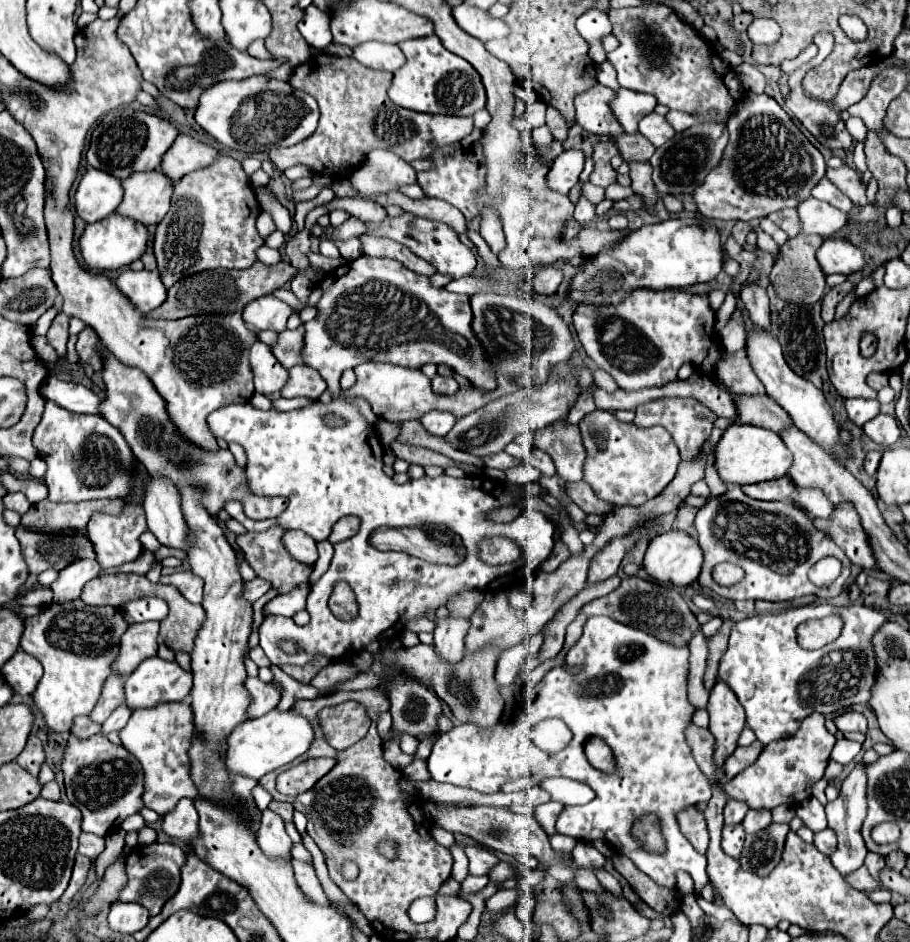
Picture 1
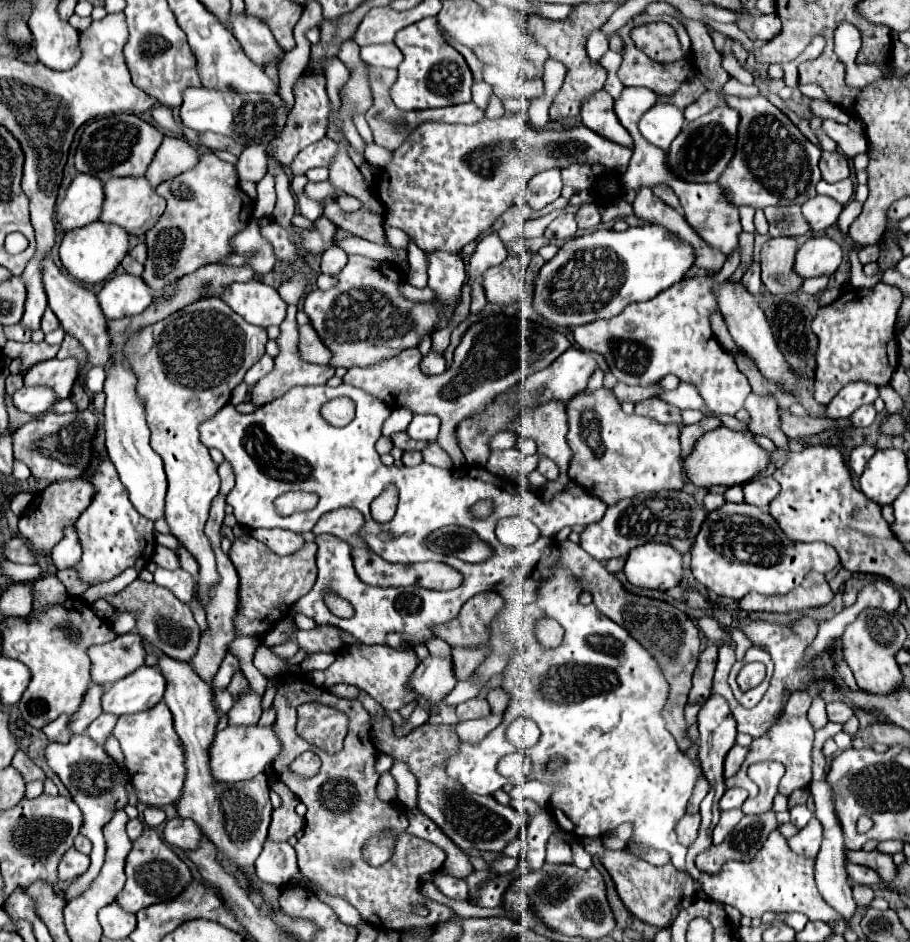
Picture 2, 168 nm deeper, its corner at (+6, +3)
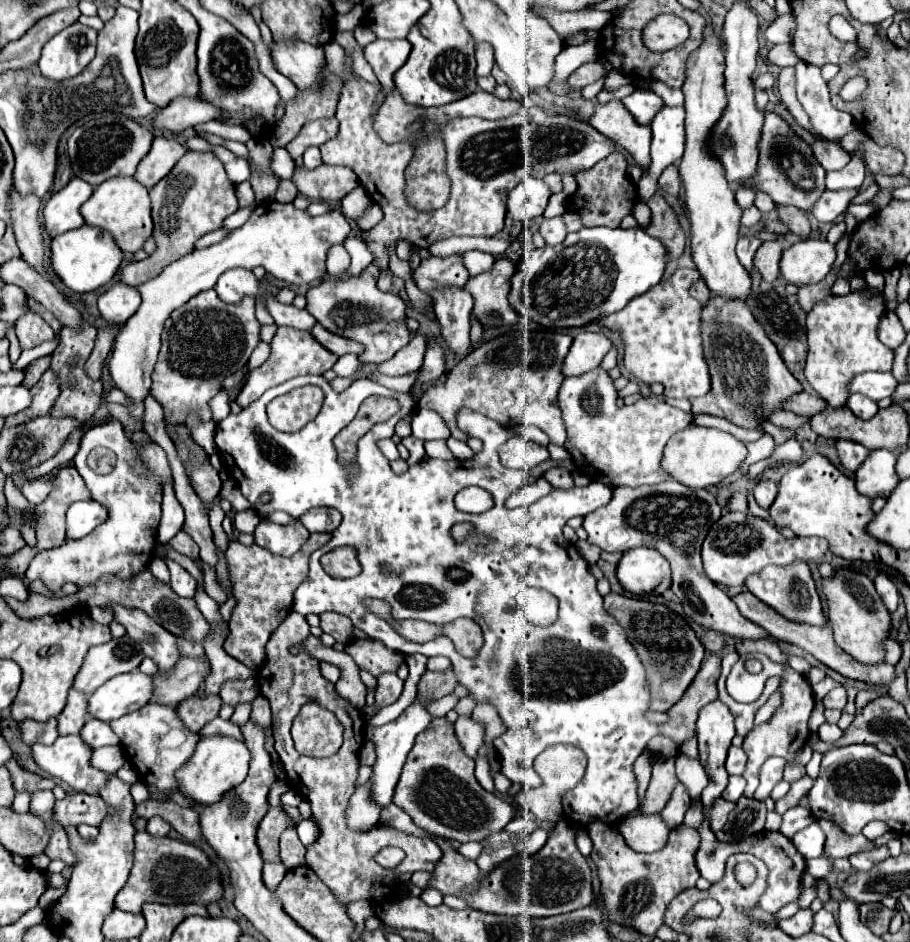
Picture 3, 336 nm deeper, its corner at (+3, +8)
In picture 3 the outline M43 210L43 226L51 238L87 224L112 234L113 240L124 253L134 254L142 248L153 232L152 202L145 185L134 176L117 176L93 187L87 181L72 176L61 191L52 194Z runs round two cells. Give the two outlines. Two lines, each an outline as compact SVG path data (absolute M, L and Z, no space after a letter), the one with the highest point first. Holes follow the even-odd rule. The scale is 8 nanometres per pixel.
M72 176L61 191L52 194L43 210L42 222L46 234L53 238L82 227L85 222L80 207L88 201L94 189L84 179Z
M117 176L97 185L88 201L80 207L84 222L112 234L113 240L124 253L134 254L142 248L153 232L152 202L145 185L134 176Z

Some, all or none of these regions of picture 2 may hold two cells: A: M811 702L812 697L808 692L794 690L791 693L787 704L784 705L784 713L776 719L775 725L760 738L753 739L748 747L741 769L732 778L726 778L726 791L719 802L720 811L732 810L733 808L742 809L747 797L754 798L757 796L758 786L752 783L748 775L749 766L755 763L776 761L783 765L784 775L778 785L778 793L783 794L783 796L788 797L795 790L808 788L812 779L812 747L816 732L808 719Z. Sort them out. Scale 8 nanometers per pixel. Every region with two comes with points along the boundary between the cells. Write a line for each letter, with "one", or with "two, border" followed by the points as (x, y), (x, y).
A: two, border (726, 788), (742, 787), (748, 796)

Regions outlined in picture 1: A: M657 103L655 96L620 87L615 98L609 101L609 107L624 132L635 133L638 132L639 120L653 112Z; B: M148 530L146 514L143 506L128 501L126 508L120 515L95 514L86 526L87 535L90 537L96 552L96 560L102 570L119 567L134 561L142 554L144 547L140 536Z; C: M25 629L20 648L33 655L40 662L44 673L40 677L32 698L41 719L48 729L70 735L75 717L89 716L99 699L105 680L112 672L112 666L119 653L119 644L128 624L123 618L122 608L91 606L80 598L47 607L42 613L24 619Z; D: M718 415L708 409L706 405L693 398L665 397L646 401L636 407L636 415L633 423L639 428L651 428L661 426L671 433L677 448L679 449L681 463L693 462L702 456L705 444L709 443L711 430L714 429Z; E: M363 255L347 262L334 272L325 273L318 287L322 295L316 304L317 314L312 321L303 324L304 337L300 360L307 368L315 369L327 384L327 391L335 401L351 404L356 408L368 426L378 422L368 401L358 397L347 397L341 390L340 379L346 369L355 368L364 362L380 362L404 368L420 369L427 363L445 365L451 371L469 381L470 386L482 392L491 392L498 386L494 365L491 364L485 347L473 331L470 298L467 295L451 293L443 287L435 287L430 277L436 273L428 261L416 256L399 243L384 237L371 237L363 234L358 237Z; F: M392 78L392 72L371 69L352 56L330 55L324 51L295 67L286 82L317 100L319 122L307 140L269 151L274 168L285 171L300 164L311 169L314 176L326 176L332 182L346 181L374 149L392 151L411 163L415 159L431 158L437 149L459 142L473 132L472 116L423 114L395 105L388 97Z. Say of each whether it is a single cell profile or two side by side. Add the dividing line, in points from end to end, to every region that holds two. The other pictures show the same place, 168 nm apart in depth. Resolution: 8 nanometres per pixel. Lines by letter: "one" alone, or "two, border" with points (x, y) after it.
A: one
B: one
C: one
D: one
E: two, border (363, 254), (395, 258), (408, 268), (425, 274), (429, 278)
F: one

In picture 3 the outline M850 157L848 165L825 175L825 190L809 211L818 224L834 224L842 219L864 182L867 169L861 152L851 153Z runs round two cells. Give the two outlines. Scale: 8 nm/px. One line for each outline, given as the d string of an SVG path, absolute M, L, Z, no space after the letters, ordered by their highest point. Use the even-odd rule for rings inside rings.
M861 152L851 153L850 162L839 171L827 172L825 190L858 190L867 172Z
M824 190L817 198L816 204L811 207L809 214L812 219L820 224L834 224L840 219L848 209L858 190Z

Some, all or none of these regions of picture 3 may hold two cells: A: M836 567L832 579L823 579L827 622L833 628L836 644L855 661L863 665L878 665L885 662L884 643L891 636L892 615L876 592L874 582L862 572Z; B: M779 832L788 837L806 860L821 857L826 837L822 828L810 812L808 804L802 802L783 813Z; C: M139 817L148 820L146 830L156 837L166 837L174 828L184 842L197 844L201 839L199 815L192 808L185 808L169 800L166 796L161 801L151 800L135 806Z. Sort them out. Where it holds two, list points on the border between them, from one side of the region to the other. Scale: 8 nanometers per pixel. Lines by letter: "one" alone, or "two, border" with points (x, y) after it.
A: one
B: two, border (814, 819), (801, 828), (791, 840)
C: two, border (148, 820), (152, 816), (159, 815), (173, 827)

